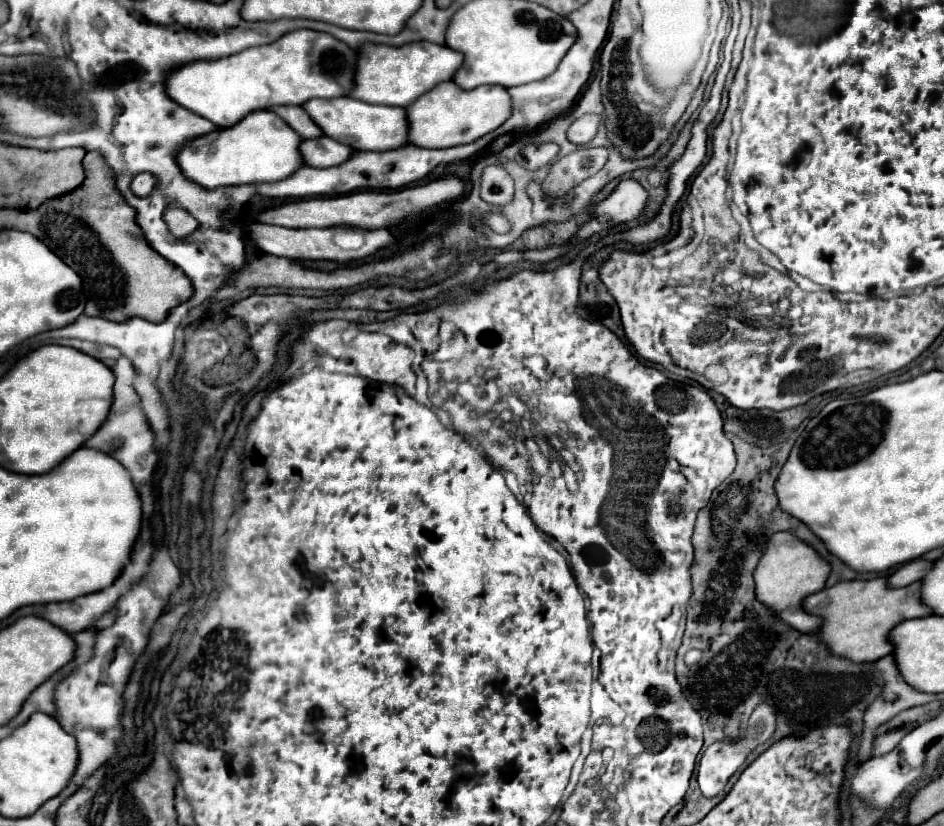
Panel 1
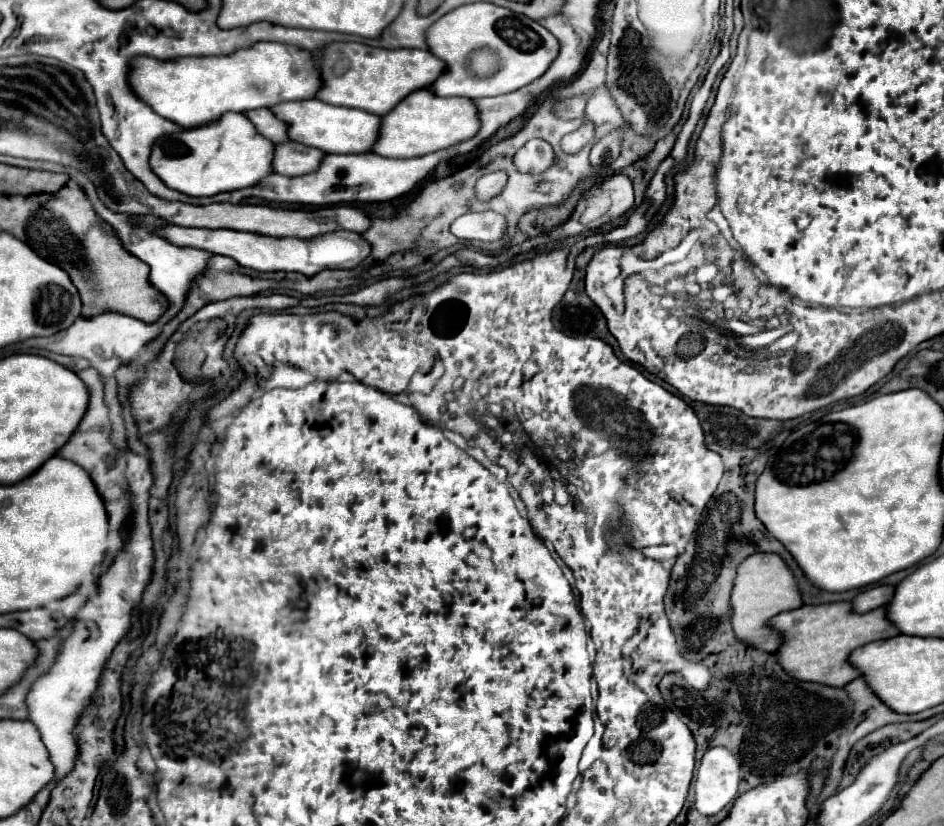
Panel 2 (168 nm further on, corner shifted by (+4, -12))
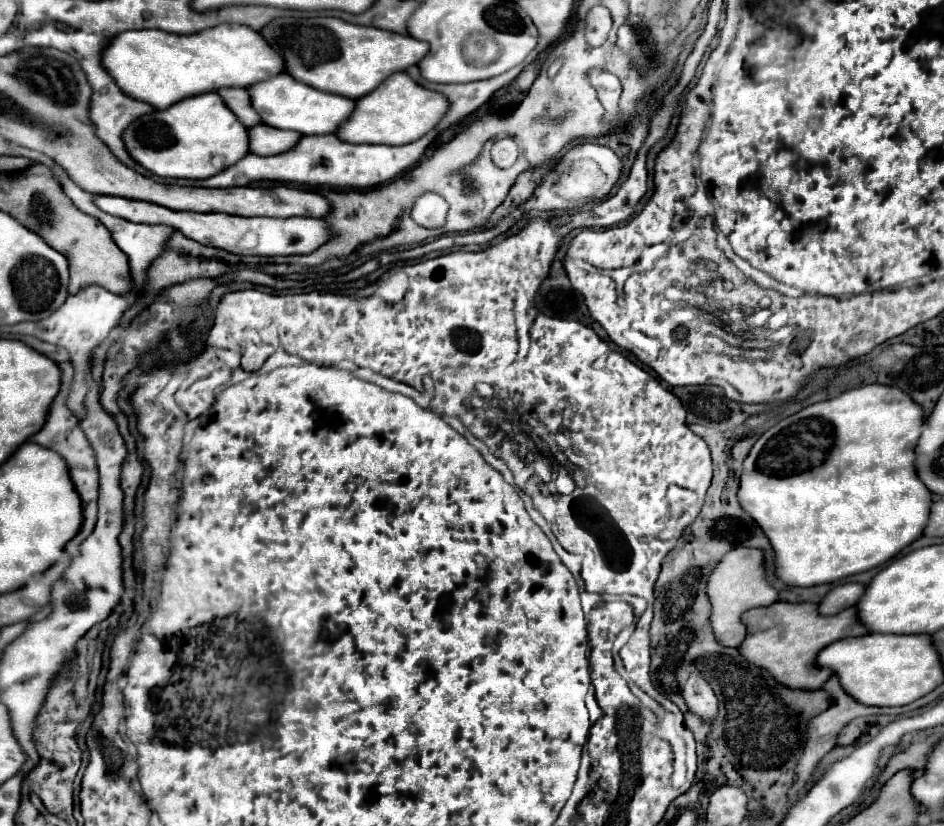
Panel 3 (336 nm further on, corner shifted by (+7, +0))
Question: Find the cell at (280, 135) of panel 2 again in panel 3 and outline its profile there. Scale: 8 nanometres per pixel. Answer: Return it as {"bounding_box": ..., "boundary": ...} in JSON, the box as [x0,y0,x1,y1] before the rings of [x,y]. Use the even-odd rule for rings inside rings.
{"bounding_box":[218,88,260,128],"boundary":[[[222,88],[222,92],[218,92],[224,100],[224,104],[234,112],[234,116],[238,116],[238,120],[246,126],[252,128],[256,124],[260,124],[258,114],[254,112],[248,92],[244,88]]]}

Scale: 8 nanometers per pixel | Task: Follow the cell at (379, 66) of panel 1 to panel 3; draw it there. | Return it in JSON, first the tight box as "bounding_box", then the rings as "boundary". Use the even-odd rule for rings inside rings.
{"bounding_box":[260,18,428,98],"boundary":[[[278,18],[270,20],[260,36],[282,56],[286,72],[316,90],[344,98],[362,98],[390,74],[402,72],[422,60],[428,44],[406,34],[386,32],[374,26],[356,26],[340,18]]]}

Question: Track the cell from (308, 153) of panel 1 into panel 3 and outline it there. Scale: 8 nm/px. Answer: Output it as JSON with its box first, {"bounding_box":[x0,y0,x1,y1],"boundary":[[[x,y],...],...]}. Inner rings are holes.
{"bounding_box":[250,124,298,156],"boundary":[[[258,124],[258,128],[250,128],[250,152],[258,156],[274,156],[290,150],[298,140],[298,132],[270,128],[266,124]]]}

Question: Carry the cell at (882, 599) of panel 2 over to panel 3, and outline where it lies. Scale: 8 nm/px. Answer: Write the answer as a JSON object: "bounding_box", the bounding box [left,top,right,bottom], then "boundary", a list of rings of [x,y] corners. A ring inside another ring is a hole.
{"bounding_box":[818,582,864,616],"boundary":[[[848,582],[848,584],[840,584],[836,588],[832,588],[818,604],[818,612],[822,616],[832,616],[832,614],[838,614],[850,606],[854,606],[860,596],[864,592],[864,586],[862,584],[854,584],[854,582]]]}

